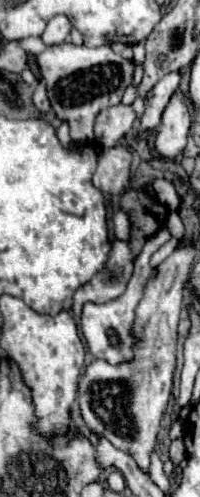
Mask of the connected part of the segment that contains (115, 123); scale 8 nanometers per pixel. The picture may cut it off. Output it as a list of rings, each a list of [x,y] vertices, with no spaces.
[[[125,104],[101,110],[95,122],[95,142],[101,148],[113,148],[125,134],[131,132],[135,118],[135,110]]]

